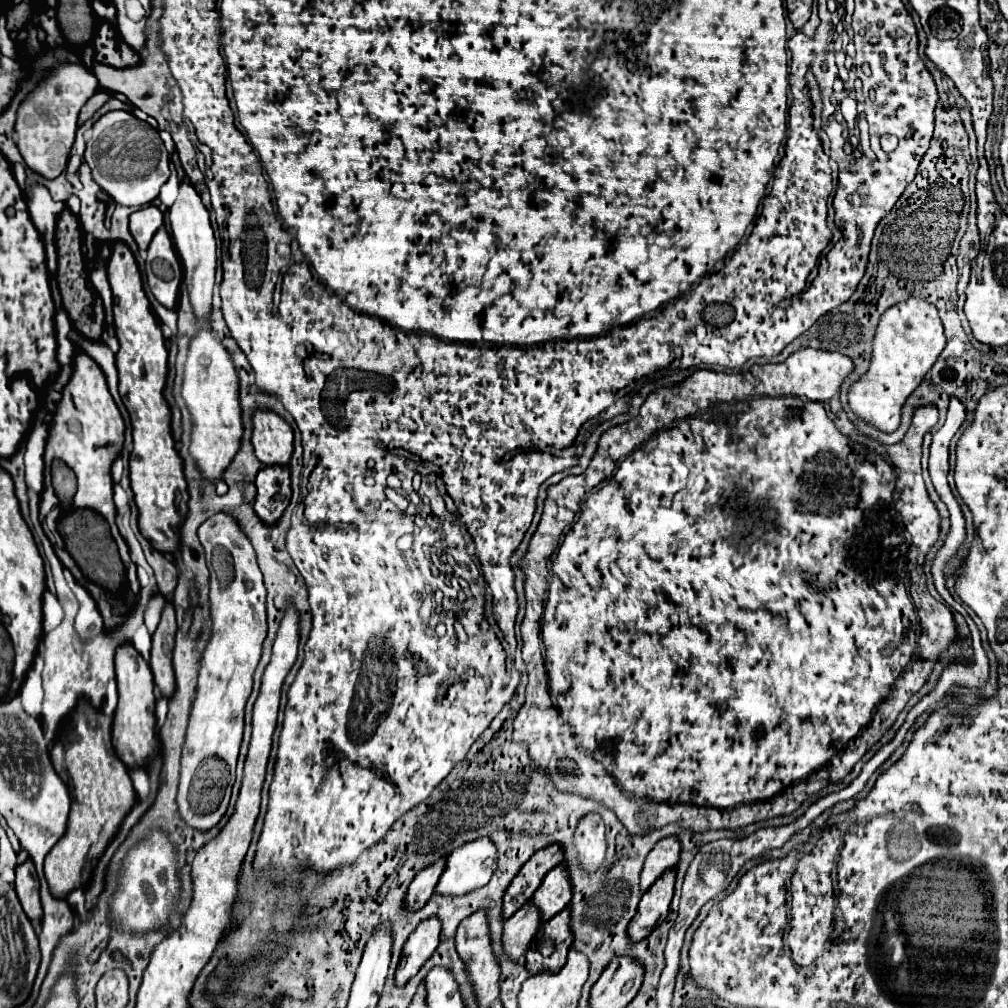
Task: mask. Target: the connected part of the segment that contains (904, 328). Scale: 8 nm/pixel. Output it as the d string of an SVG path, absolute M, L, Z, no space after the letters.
M910 297L894 307L890 307L878 323L872 349L872 365L860 381L856 381L848 391L850 409L866 419L880 431L894 431L900 425L900 409L908 395L920 385L924 375L930 371L942 349L946 347L946 337L942 331L942 321L938 309L922 299Z

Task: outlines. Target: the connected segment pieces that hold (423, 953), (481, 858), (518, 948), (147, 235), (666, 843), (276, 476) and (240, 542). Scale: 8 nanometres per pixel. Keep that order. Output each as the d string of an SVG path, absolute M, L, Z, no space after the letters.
M426 919L418 925L418 929L408 937L402 955L400 955L400 963L396 969L396 985L402 987L404 983L408 983L408 979L412 979L420 967L432 957L432 953L436 951L440 941L440 921L434 919Z
M476 839L452 851L438 879L436 895L466 895L484 887L496 869L496 847L490 839Z
M524 905L520 911L516 911L506 923L502 931L502 947L504 953L510 959L520 959L534 935L540 931L540 917L538 911L532 905Z
M146 205L130 215L130 233L136 239L142 253L148 249L154 233L160 229L162 223L164 223L164 215L154 205Z
M666 837L654 845L648 853L644 869L640 873L640 891L646 893L656 879L660 879L668 869L674 869L680 857L680 843L676 837Z
M264 467L256 477L256 503L254 511L262 523L278 523L280 515L290 503L290 471L286 467Z
M218 513L212 519L206 519L198 529L198 537L206 549L208 565L212 565L212 633L200 659L196 697L192 701L186 739L182 745L176 803L180 817L188 827L196 831L210 831L224 817L234 785L236 759L242 743L244 705L250 697L252 675L260 661L262 641L266 639L266 589L256 563L254 547L232 517Z

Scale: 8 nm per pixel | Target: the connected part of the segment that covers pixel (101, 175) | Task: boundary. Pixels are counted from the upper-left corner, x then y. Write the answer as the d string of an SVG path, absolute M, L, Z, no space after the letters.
M110 111L90 129L84 161L92 169L92 179L120 205L142 207L154 201L160 187L170 177L170 157L158 135L148 123L134 119L128 111Z

